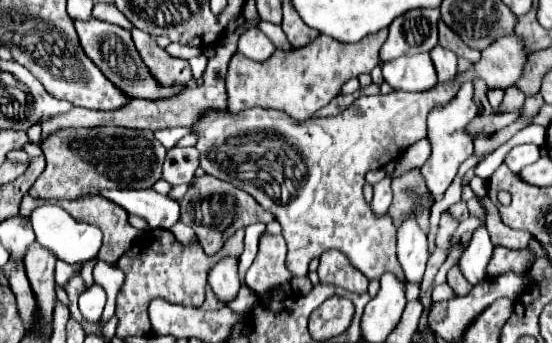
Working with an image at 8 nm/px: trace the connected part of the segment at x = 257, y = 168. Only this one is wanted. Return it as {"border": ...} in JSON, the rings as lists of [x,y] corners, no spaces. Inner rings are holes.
{"border":[[[513,33],[510,36],[502,37],[492,43],[492,47],[484,49],[481,52],[480,60],[472,65],[466,72],[458,73],[456,79],[452,82],[452,87],[448,84],[438,83],[434,89],[424,92],[405,92],[405,91],[392,91],[390,95],[376,95],[376,97],[358,97],[346,111],[342,111],[340,115],[336,117],[310,117],[302,123],[296,123],[296,119],[292,119],[290,115],[282,113],[282,111],[276,111],[276,109],[260,109],[260,107],[254,107],[254,109],[244,109],[240,113],[230,113],[230,111],[208,111],[204,113],[204,117],[198,121],[196,125],[196,133],[198,133],[198,143],[196,143],[196,149],[202,153],[200,155],[200,167],[208,173],[208,175],[214,175],[222,181],[228,181],[244,191],[248,191],[266,211],[270,211],[276,221],[284,227],[282,235],[288,243],[288,255],[286,255],[286,267],[288,271],[292,273],[292,277],[306,277],[308,275],[308,263],[314,259],[314,257],[320,257],[322,251],[326,249],[340,249],[344,251],[344,255],[348,255],[350,263],[354,267],[358,267],[368,279],[380,279],[380,275],[392,271],[398,279],[406,279],[404,277],[404,271],[396,259],[396,227],[392,225],[392,219],[390,215],[382,215],[382,217],[374,217],[374,213],[370,211],[370,205],[362,199],[362,187],[364,187],[364,175],[370,171],[370,169],[380,169],[384,167],[386,163],[390,163],[392,159],[396,159],[398,155],[404,153],[404,149],[408,149],[410,145],[414,145],[416,141],[420,141],[422,137],[426,137],[426,117],[428,117],[428,111],[432,111],[432,107],[442,107],[442,105],[447,104],[459,91],[462,83],[467,81],[473,81],[475,78],[483,79],[489,88],[503,88],[508,89],[512,87],[512,83],[516,83],[516,79],[520,77],[522,73],[522,67],[526,63],[526,51],[524,51],[524,45],[522,41],[516,37]]]}

